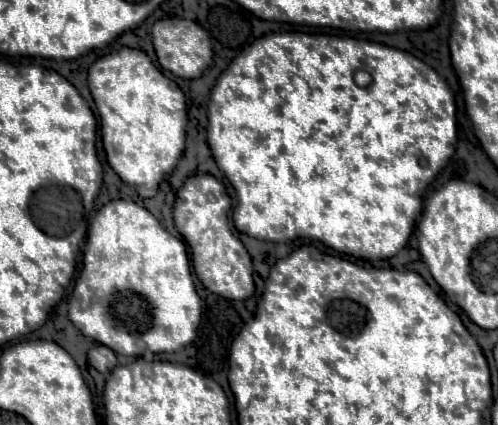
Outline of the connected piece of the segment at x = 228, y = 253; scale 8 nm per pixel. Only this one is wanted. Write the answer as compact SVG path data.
M204 173L204 175L190 175L184 185L176 193L174 203L174 225L180 235L186 239L192 251L192 265L206 289L224 297L244 301L254 295L254 279L252 279L252 259L236 239L228 225L228 211L230 211L230 197L226 195L224 185Z

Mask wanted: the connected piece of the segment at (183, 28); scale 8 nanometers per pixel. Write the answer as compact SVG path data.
M172 17L172 19L156 21L152 27L152 43L162 69L182 79L198 79L212 61L212 45L208 33L196 21L190 19Z

